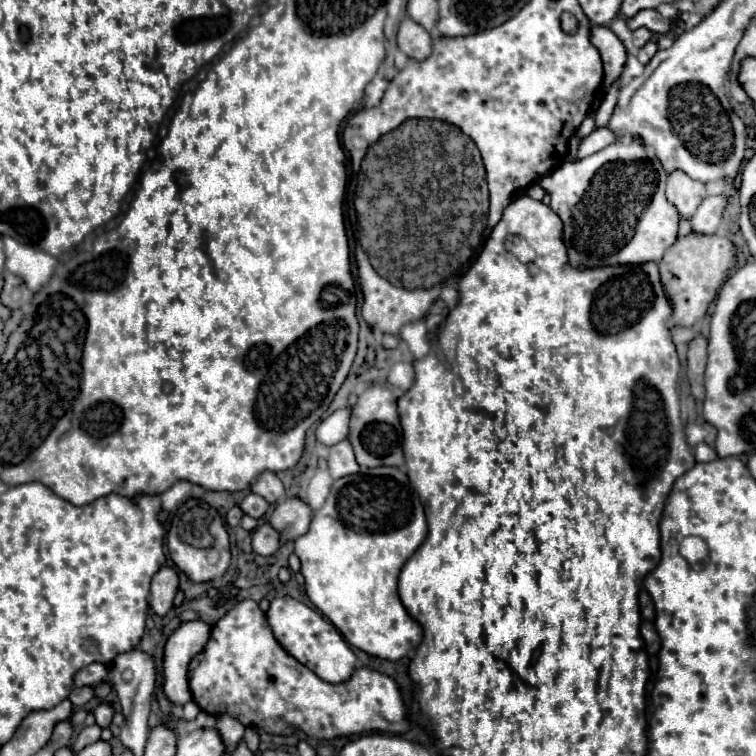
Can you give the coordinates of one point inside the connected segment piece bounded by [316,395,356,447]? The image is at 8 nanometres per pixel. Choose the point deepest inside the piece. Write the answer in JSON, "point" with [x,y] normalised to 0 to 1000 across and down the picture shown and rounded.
{"point":[442,566]}

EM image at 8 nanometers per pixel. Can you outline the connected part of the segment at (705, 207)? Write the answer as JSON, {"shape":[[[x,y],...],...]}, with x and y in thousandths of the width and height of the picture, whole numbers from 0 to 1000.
{"shape":[[[958,255],[937,258],[921,276],[921,284],[915,284],[915,306],[926,306],[934,311],[947,308],[955,298],[955,284],[960,271],[963,271],[963,261]]]}

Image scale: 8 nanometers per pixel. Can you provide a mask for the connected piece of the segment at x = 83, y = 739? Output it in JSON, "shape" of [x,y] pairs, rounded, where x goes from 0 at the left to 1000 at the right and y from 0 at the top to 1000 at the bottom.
{"shape":[[[130,959],[111,962],[111,964],[103,970],[101,980],[93,985],[93,991],[95,991],[98,996],[103,996],[103,993],[108,993],[114,985],[122,985],[122,983],[127,983],[130,978],[132,978],[132,962],[130,962]]]}

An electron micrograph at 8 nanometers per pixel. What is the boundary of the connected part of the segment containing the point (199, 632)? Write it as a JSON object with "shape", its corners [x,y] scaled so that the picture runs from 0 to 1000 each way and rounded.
{"shape":[[[270,821],[241,824],[222,845],[217,864],[217,917],[230,930],[249,930],[254,917],[249,914],[249,877],[275,851],[278,827]]]}

